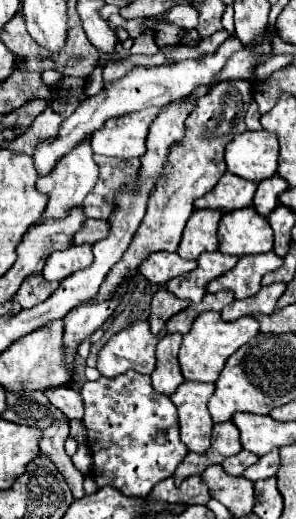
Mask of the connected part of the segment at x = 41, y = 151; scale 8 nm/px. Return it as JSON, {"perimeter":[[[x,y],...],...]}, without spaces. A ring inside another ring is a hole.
{"perimeter":[[[233,36],[229,38],[225,44],[219,46],[219,50],[211,56],[203,56],[203,60],[195,62],[195,60],[185,60],[185,62],[165,62],[161,66],[133,66],[121,80],[115,80],[115,82],[105,82],[103,84],[103,90],[97,94],[97,96],[91,96],[91,98],[85,98],[77,110],[65,118],[61,122],[61,128],[57,132],[57,136],[53,138],[47,138],[43,142],[39,142],[35,146],[35,154],[33,154],[33,162],[35,162],[35,170],[39,176],[47,176],[55,164],[67,154],[71,152],[71,148],[79,146],[81,142],[85,142],[87,138],[91,138],[91,134],[99,128],[103,128],[103,124],[111,118],[117,118],[117,116],[125,116],[125,114],[133,114],[133,112],[139,112],[143,108],[161,108],[165,104],[169,104],[171,100],[177,100],[177,98],[183,98],[183,96],[189,96],[199,84],[205,84],[209,86],[211,80],[217,76],[217,72],[225,66],[227,58],[235,52],[235,50],[241,50],[243,44]]]}

